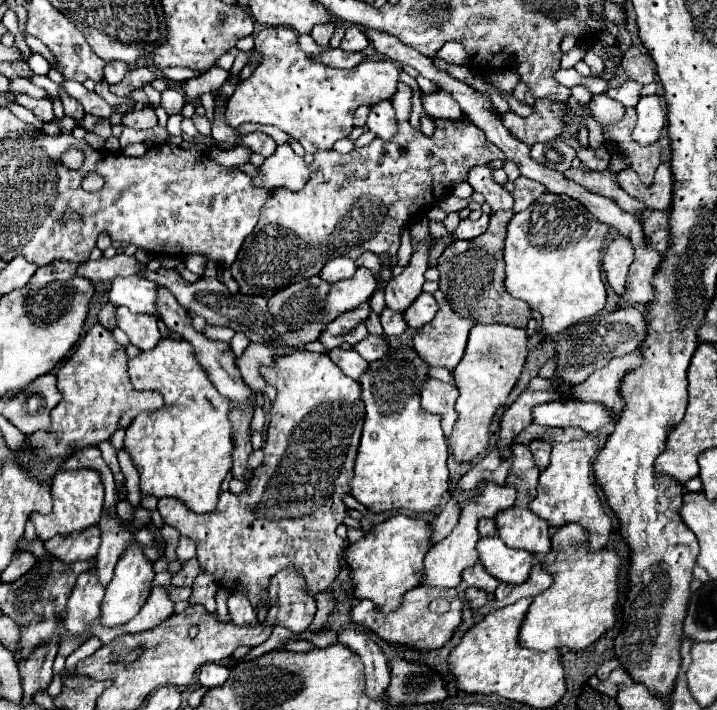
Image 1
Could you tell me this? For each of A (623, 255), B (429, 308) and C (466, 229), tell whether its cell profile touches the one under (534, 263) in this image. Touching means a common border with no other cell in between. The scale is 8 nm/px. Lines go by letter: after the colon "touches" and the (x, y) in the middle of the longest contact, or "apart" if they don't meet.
A: touches (602, 260)
B: apart
C: apart

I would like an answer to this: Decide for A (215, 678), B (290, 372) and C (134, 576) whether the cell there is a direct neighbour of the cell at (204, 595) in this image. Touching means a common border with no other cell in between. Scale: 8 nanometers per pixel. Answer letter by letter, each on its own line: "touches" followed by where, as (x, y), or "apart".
A: apart
B: touches (212, 575)
C: apart

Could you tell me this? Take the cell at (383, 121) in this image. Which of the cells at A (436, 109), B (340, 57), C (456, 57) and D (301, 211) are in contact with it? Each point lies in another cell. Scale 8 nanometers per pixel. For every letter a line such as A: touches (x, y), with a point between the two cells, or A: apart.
A: apart
B: apart
C: apart
D: touches (397, 125)

